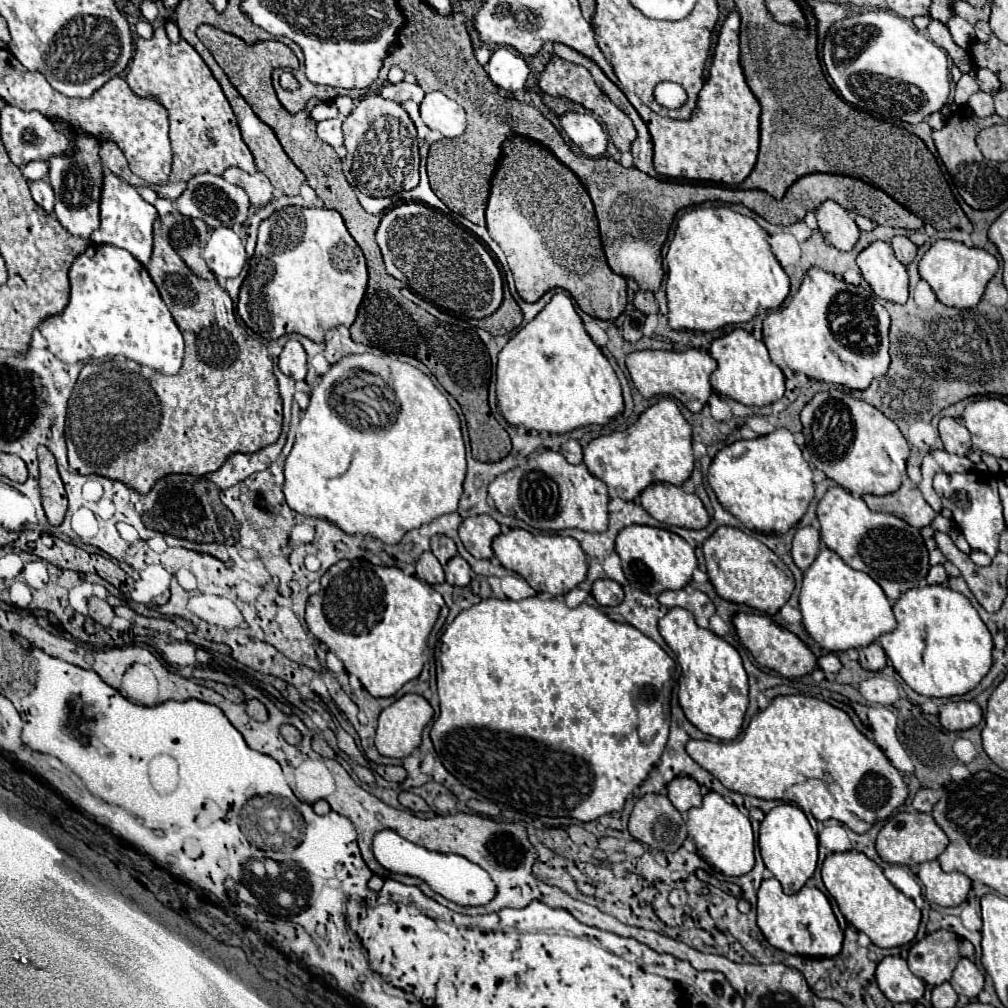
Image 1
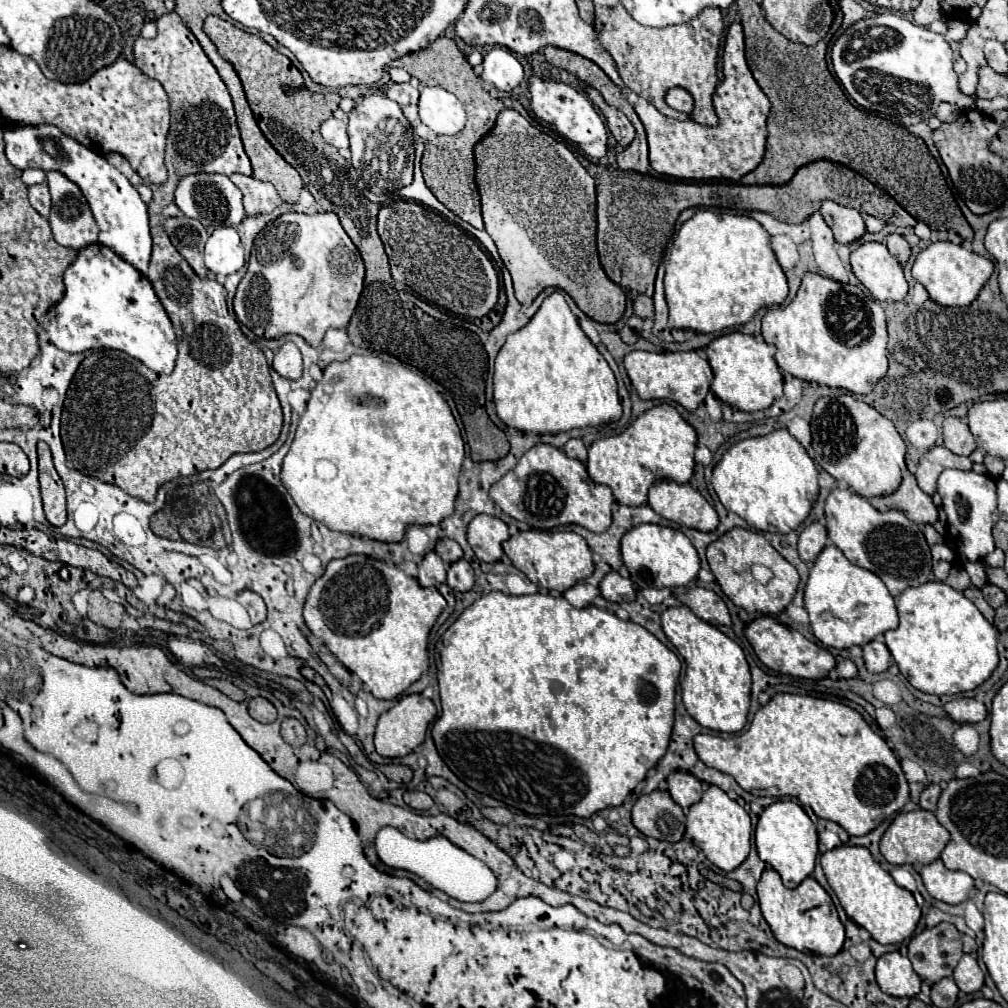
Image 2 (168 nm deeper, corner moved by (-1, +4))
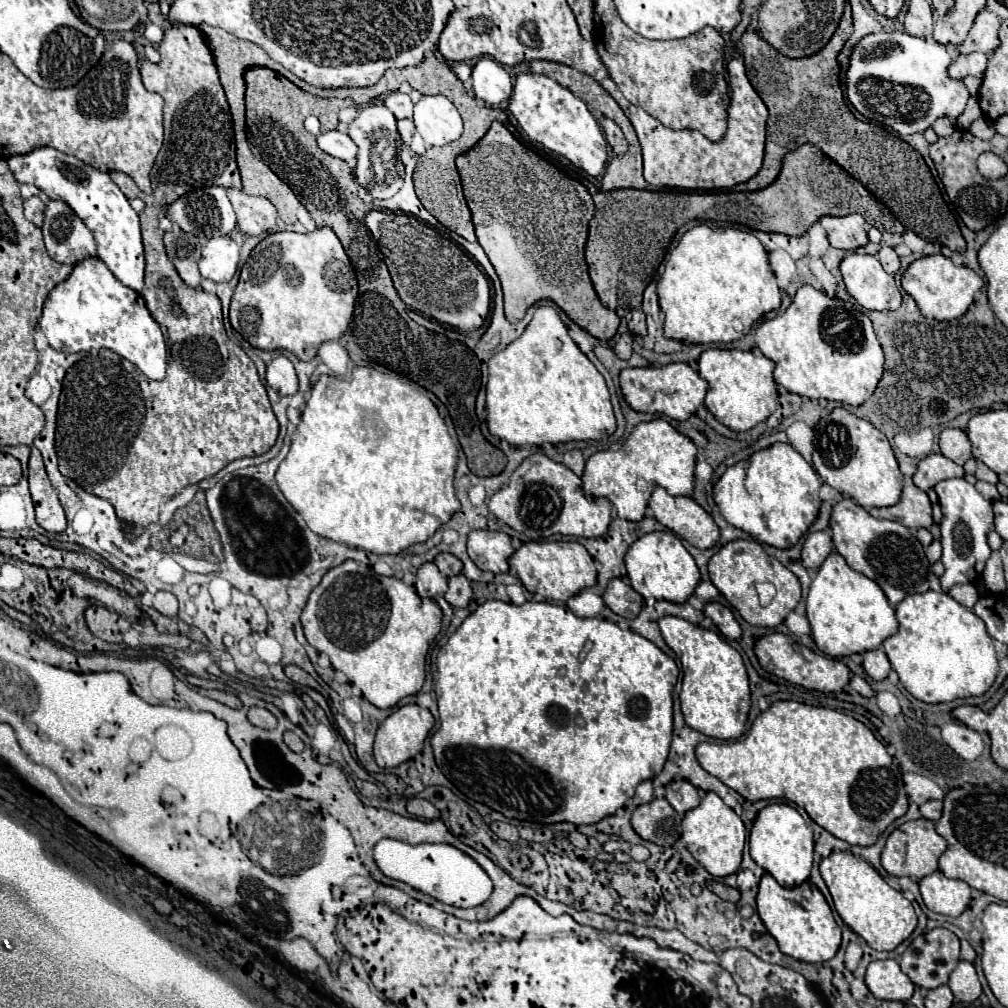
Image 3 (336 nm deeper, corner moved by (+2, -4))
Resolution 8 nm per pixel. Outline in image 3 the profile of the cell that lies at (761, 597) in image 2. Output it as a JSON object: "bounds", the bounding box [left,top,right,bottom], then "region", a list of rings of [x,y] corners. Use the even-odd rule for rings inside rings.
{"bounds":[708,539,800,628],"region":[[[738,539],[722,546],[722,550],[710,558],[708,570],[710,570],[712,584],[722,592],[722,596],[728,600],[728,604],[734,606],[740,612],[740,616],[752,626],[776,628],[796,608],[796,604],[800,600],[798,578],[788,568],[784,568],[776,558],[768,556],[766,550],[753,539]],[[758,582],[770,582],[776,586],[776,596],[766,608],[762,608],[758,602],[758,594],[754,588]]]}

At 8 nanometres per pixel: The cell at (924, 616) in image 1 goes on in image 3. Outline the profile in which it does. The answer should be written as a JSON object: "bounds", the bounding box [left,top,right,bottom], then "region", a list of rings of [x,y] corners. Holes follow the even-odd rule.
{"bounds":[884,592,998,704],"region":[[[946,592],[910,594],[896,606],[900,628],[884,640],[884,652],[904,688],[928,704],[982,696],[998,674],[998,660],[984,620]]]}

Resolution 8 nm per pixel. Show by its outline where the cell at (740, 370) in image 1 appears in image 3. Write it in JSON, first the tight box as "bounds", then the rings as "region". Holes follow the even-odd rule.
{"bounds":[698,348,776,432],"region":[[[710,348],[698,358],[698,374],[708,382],[706,408],[714,418],[734,432],[746,432],[756,424],[764,422],[776,410],[776,382],[772,378],[774,362],[758,350],[720,350]]]}

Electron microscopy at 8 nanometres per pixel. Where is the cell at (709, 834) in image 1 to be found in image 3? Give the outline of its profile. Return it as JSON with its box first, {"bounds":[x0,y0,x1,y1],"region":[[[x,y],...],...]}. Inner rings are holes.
{"bounds":[682,792,746,878],"region":[[[708,792],[700,806],[688,810],[682,820],[682,840],[690,854],[716,878],[724,878],[734,874],[742,861],[742,850],[746,842],[746,828],[742,820],[732,808],[728,808],[718,794]]]}

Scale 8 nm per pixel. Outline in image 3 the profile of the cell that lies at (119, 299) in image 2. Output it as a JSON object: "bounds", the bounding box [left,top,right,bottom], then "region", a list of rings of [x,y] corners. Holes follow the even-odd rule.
{"bounds":[40,258,166,380],"region":[[[100,258],[78,262],[72,274],[50,290],[42,306],[40,328],[54,350],[90,352],[108,348],[152,380],[162,380],[166,374],[166,342],[158,322],[150,316],[142,296],[120,284]]]}

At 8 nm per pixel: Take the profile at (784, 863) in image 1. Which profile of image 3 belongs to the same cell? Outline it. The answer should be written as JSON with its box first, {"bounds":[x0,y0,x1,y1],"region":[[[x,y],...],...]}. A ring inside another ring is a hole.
{"bounds":[748,804,814,888],"region":[[[768,804],[766,808],[762,808],[752,824],[748,844],[754,862],[766,872],[770,872],[780,886],[792,888],[808,880],[814,854],[812,828],[790,804]]]}

